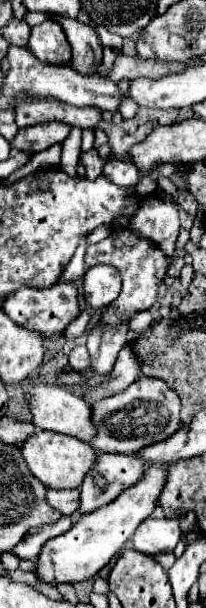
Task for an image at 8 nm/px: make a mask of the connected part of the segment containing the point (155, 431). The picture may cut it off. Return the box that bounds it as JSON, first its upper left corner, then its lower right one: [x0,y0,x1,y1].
[91,375,181,453]

